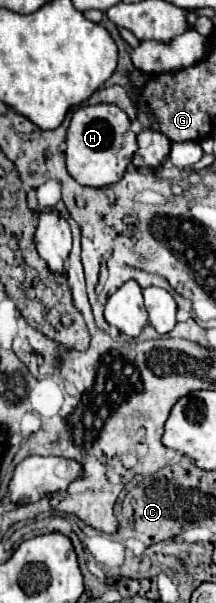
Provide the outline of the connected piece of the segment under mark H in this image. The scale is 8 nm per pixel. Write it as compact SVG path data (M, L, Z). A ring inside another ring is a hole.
M84 105L74 111L66 137L66 167L80 185L108 187L118 183L132 163L136 151L136 131L132 129L132 121L120 107Z

